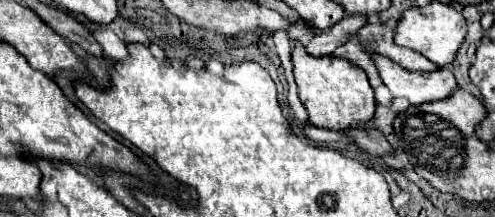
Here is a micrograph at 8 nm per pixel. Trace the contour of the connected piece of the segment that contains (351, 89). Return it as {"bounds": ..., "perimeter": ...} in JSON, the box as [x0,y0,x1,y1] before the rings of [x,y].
{"bounds":[292,41,376,131],"perimeter":[[[296,41],[296,49],[292,51],[294,77],[298,85],[300,101],[308,111],[308,119],[312,125],[330,131],[348,131],[360,123],[368,123],[376,111],[374,89],[368,83],[366,73],[360,67],[350,65],[338,57],[310,57],[306,55],[300,41]]]}

